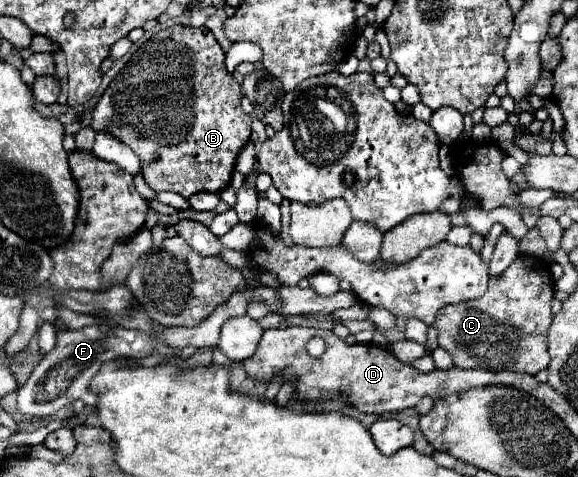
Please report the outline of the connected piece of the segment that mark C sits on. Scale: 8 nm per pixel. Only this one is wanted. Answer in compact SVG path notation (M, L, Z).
M523 254L501 276L489 278L489 288L483 296L449 304L437 312L439 348L451 354L457 368L511 370L535 376L549 366L547 330L553 322L551 302L553 278L547 262Z

